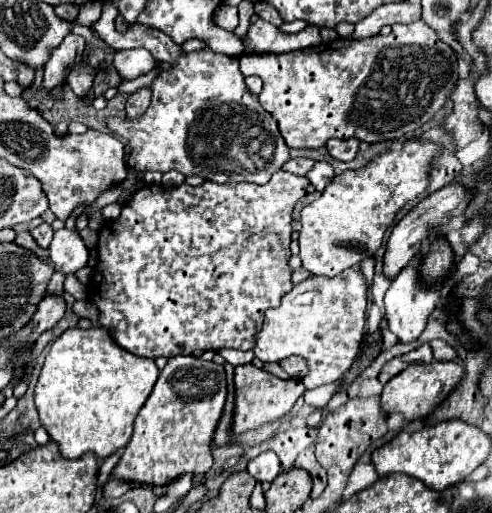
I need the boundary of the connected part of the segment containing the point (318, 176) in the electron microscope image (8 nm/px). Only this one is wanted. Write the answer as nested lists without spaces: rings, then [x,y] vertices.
[[[316,161],[316,165],[308,171],[306,177],[308,177],[310,183],[316,187],[316,191],[322,193],[322,191],[326,189],[326,185],[330,183],[330,179],[334,179],[334,169],[332,169],[332,165],[326,163],[326,161]]]

